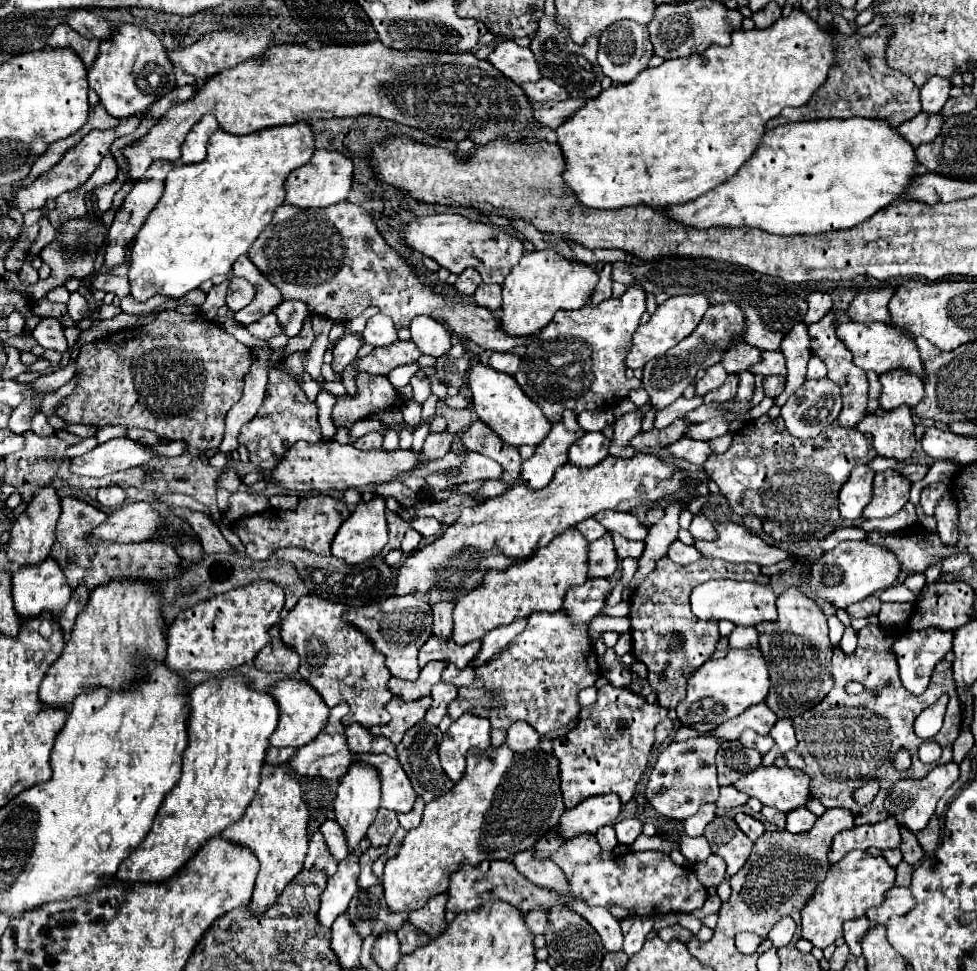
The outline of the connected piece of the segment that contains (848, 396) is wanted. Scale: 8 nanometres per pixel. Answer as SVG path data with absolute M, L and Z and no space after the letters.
M828 312L822 320L814 322L808 326L808 334L810 334L810 348L812 354L816 354L828 368L828 378L832 382L836 382L840 386L842 392L842 412L838 416L838 424L844 426L856 426L858 420L862 420L862 416L866 416L866 398L868 398L868 380L866 380L866 372L862 372L862 368L858 368L852 362L852 352L846 348L846 344L842 344L842 340L838 340L836 336L836 324L840 322L840 314L838 312Z

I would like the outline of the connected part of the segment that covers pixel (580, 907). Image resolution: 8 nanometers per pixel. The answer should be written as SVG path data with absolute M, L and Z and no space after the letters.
M568 898L568 902L570 902L570 908L574 912L584 916L594 926L606 952L620 952L622 950L622 938L624 936L620 932L620 924L616 918L612 918L612 914L606 908L598 908L598 906L592 908L580 898Z

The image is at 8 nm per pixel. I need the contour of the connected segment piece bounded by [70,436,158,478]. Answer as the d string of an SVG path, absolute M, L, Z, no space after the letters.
M122 436L122 438L108 440L104 444L98 444L94 450L86 452L80 458L72 458L70 470L78 476L102 478L106 474L140 466L152 458L158 458L158 454L146 450L140 442L134 442Z

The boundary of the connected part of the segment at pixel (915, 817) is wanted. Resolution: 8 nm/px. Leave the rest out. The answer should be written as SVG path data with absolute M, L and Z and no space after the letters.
M948 762L942 766L936 766L930 774L926 774L922 780L898 780L898 784L894 784L894 788L890 788L884 796L884 808L890 816L894 816L898 820L898 826L908 828L910 832L920 832L922 828L926 828L928 820L934 816L936 804L942 798L942 794L958 780L960 776L960 768L956 762Z

